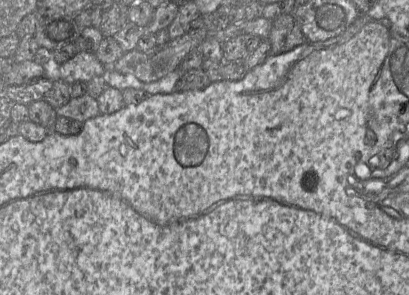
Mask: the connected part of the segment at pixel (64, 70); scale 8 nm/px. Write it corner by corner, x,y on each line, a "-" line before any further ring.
78,52
69,61
52,68
56,79
69,85
76,82
87,83
95,77
105,75
106,69
94,52

